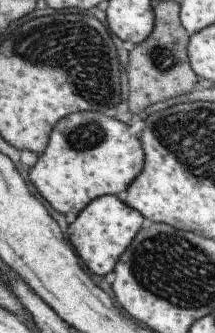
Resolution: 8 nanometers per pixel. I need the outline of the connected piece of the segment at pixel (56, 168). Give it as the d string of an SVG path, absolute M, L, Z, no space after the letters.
M83 111L64 116L53 127L45 152L38 155L37 164L29 170L29 180L35 184L37 192L61 214L79 214L92 200L103 195L121 196L145 166L140 140L129 132L127 124L103 114L105 113Z

